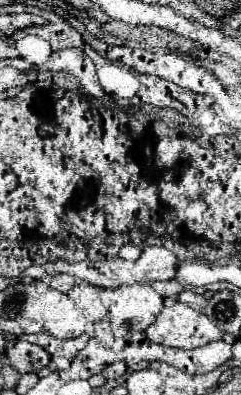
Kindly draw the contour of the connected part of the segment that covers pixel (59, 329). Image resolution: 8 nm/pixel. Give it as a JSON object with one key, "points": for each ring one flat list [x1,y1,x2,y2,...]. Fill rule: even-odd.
{"points":[[48,289,44,293,44,331,58,339,80,337,86,331,86,317,78,313,66,293]]}

